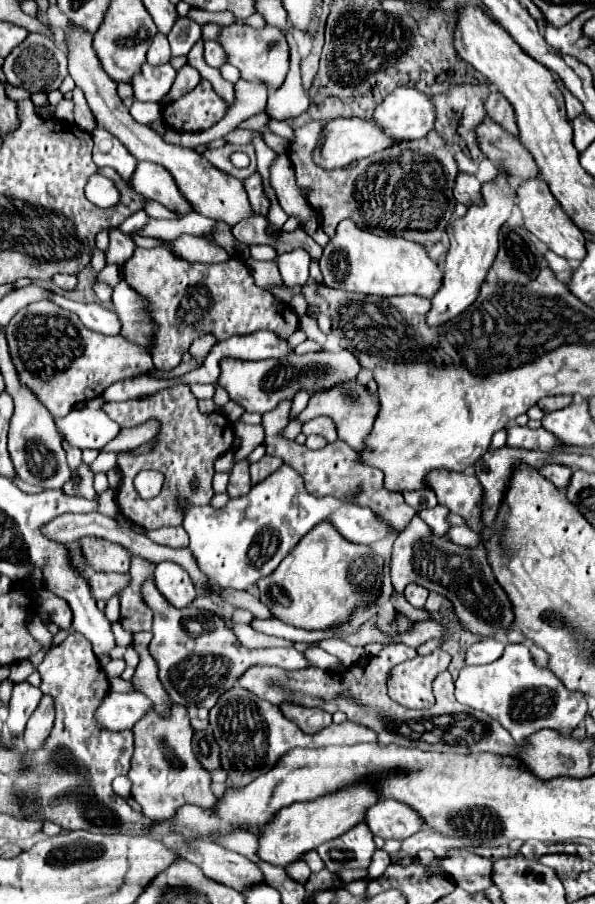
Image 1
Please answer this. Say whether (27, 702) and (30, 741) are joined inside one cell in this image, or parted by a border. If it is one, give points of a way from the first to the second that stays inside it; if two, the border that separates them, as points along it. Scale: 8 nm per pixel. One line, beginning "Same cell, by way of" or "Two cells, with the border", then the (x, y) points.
Two cells, with the border (21, 737), (28, 720), (39, 706), (44, 694)

